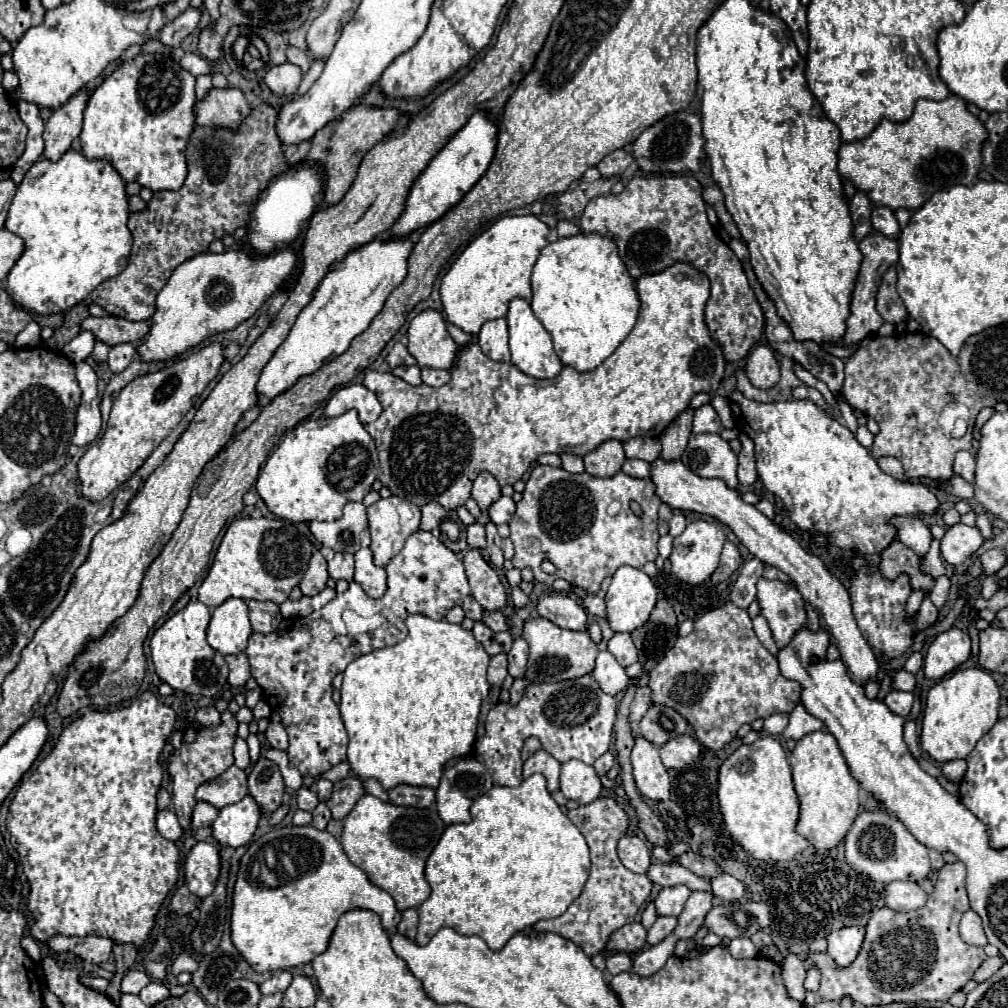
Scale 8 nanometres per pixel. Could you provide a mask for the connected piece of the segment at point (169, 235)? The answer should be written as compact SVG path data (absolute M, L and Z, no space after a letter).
M260 104L242 122L238 132L196 126L186 146L188 176L182 188L176 192L154 192L144 212L130 214L128 228L134 244L128 266L122 274L102 282L90 294L90 300L130 322L152 318L156 312L156 296L168 282L172 270L180 262L206 252L212 240L234 234L236 228L246 226L262 190L288 168L282 144L276 138L274 120L276 108Z

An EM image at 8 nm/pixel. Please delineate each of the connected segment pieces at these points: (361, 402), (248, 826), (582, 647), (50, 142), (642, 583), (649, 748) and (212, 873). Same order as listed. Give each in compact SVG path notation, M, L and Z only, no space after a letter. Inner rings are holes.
M350 384L350 386L344 386L340 388L326 404L324 408L324 416L328 418L336 418L348 410L358 410L358 418L362 424L366 422L374 422L380 412L382 412L382 406L376 398L374 392L370 392L366 386L362 384Z
M246 794L240 802L220 808L218 818L212 824L212 834L220 844L238 848L252 840L260 818L262 808L250 794Z
M530 618L524 624L524 638L530 644L530 658L528 658L528 674L526 680L514 680L510 688L510 704L516 706L524 686L528 682L562 682L570 678L580 678L594 670L594 660L598 656L598 646L592 642L588 630L562 630L546 618Z
M84 86L84 88L78 90L66 104L62 104L60 108L56 108L56 110L52 112L52 116L50 116L48 122L44 124L44 144L46 144L46 148L44 148L44 158L56 162L56 160L70 148L72 140L78 138L78 134L80 134L80 130L82 130L82 112L84 112L84 108L86 108L86 104L88 104L88 100L90 100L90 94L92 94L90 88Z
M620 566L606 592L608 624L614 632L632 632L640 628L656 606L656 586L638 568Z
M636 736L632 748L632 768L636 788L642 796L650 800L668 800L670 798L670 778L664 768L658 748L652 746L644 736Z
M198 842L184 860L184 878L192 894L206 898L220 874L220 854L214 844Z

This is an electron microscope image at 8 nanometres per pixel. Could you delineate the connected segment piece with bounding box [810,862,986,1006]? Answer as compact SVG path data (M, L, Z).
M962 862L946 864L938 872L938 882L928 902L912 912L880 908L866 926L866 938L858 958L842 968L828 954L812 952L812 962L820 968L822 980L818 996L822 1000L842 1000L850 996L860 1006L950 1000L976 972L986 954L980 946L966 944L958 934L958 922L970 908L966 894L966 866Z

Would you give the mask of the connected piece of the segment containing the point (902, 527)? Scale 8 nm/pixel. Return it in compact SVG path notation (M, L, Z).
M908 514L908 516L894 516L890 524L896 528L896 540L900 540L916 554L926 556L926 552L930 550L932 534L930 534L930 528L924 524L924 520Z

